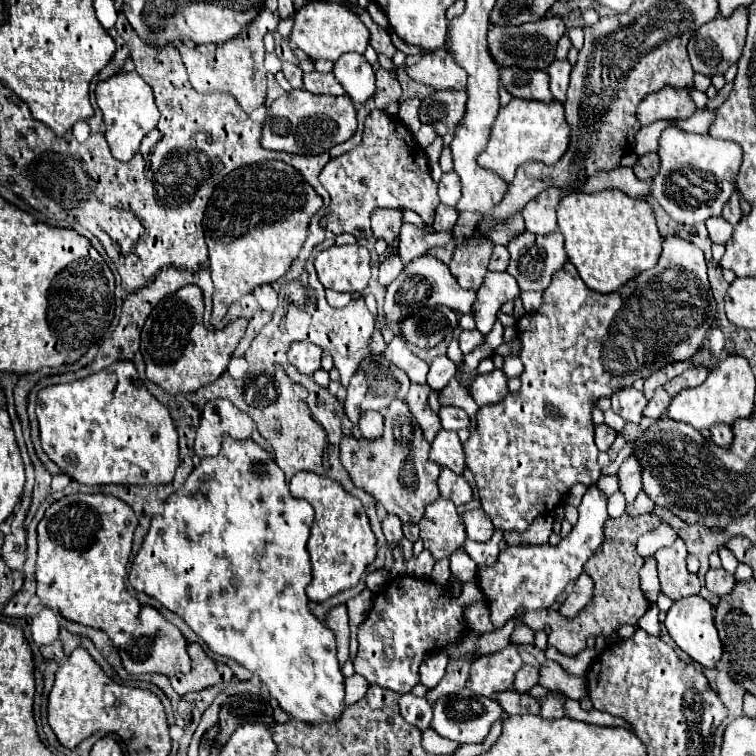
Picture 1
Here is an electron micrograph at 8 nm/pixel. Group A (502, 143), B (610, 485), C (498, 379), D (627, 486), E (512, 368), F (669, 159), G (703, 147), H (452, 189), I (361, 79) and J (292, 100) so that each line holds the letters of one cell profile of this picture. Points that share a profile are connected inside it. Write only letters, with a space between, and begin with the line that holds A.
A
B
C
D
E
F G
H
I
J

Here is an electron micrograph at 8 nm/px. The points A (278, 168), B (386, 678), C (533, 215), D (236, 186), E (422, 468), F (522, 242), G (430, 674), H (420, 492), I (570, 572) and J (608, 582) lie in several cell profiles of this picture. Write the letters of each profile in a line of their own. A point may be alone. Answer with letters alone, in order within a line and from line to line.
A D
B
C
E H
F
G
I
J

